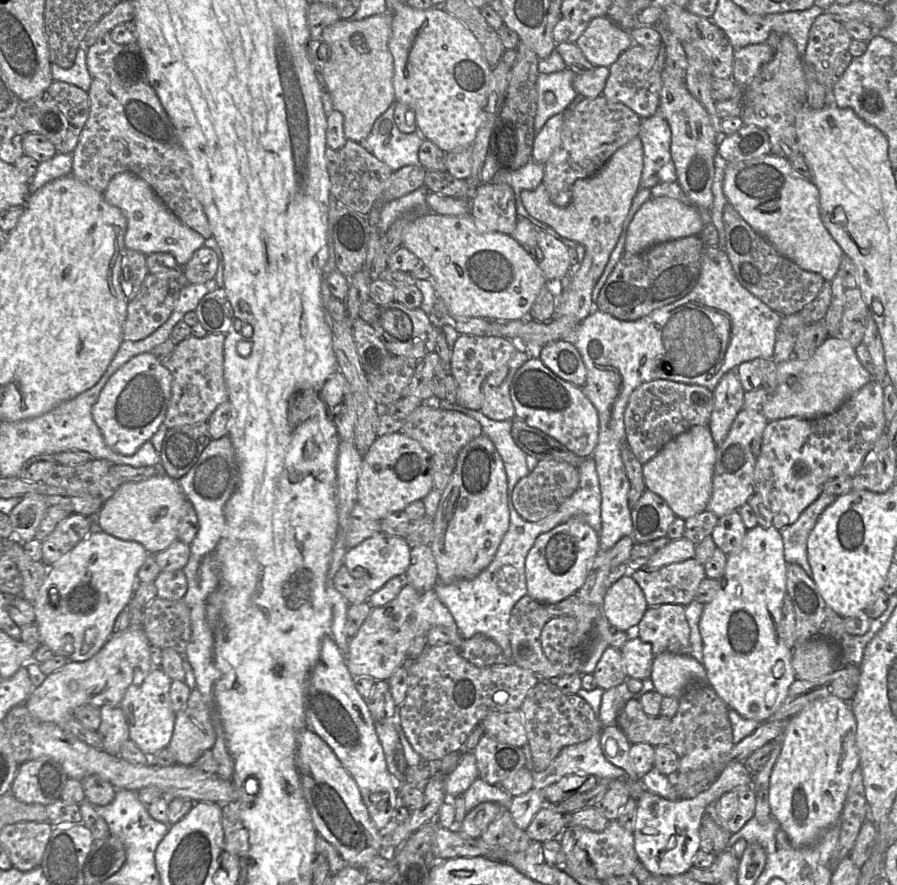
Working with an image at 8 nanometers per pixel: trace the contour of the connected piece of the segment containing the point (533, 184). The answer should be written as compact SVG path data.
M530 160L526 165L516 171L497 171L489 184L507 184L515 194L516 212L518 217L529 219L534 225L541 230L550 234L557 240L564 243L567 247L576 249L578 243L560 236L555 230L547 226L545 223L532 217L525 209L522 200L521 192L524 190L534 191L543 182L544 165Z

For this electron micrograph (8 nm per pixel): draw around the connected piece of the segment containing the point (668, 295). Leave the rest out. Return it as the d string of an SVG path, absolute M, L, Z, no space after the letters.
M692 235L657 243L639 254L632 255L624 252L600 290L594 310L610 314L621 321L635 321L655 309L683 298L694 288L698 281L704 248L700 236Z

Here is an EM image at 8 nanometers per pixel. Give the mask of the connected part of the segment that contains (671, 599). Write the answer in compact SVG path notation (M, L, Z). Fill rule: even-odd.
M695 558L656 570L640 568L629 574L642 589L649 607L662 604L687 606L695 599L699 584L706 577L704 565Z

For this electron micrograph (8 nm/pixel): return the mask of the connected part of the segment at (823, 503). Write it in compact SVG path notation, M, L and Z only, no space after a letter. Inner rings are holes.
M821 493L799 516L798 520L780 531L784 543L785 560L800 565L811 577L812 569L808 561L807 542L812 529L823 511L837 496Z

